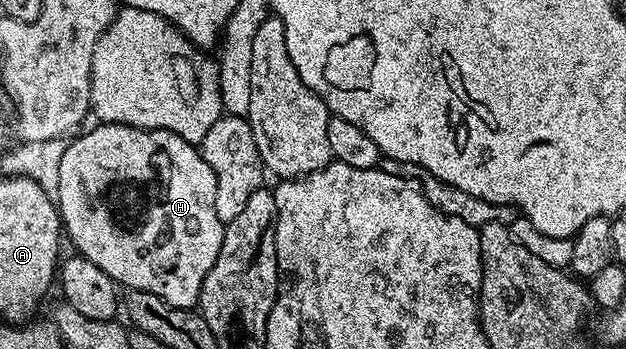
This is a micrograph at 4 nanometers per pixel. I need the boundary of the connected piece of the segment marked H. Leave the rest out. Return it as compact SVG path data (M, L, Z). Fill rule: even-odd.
M100 123L89 129L85 135L77 134L76 140L69 142L62 154L62 163L58 172L58 191L54 198L58 204L60 221L63 230L72 238L72 243L77 252L84 258L94 261L102 273L112 278L113 283L128 291L145 291L154 293L154 297L162 297L175 307L195 308L200 302L202 281L206 281L206 273L218 261L218 249L222 249L224 224L218 221L218 213L214 213L214 169L206 165L204 156L200 154L197 144L188 143L169 131L147 131L141 127L131 127L121 123Z

